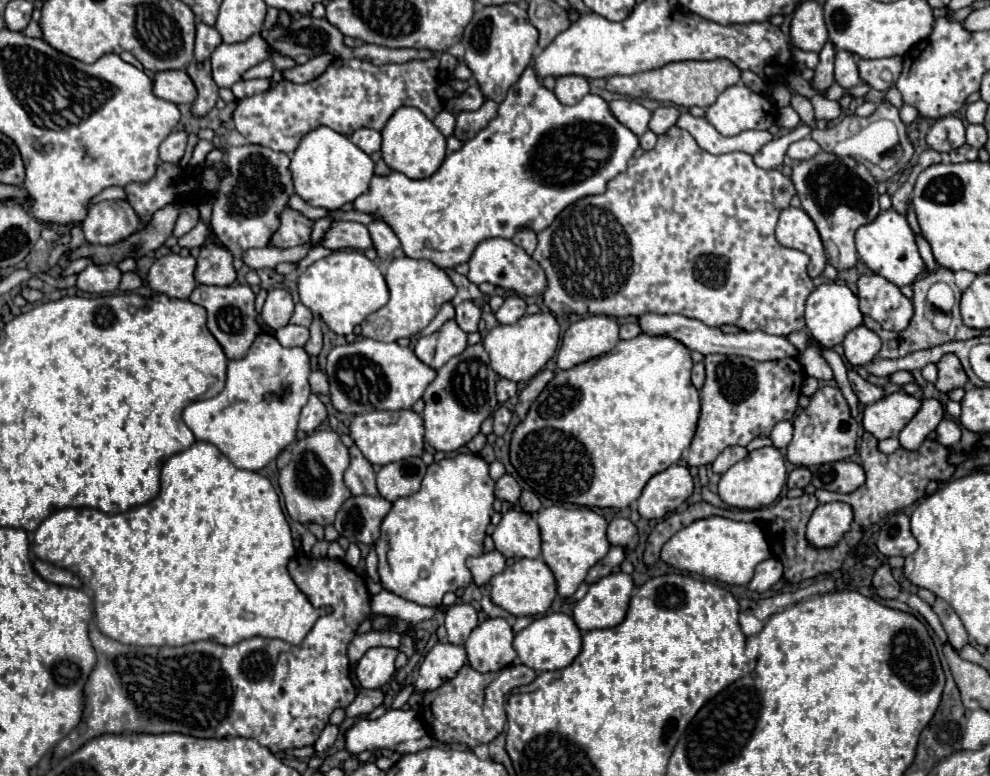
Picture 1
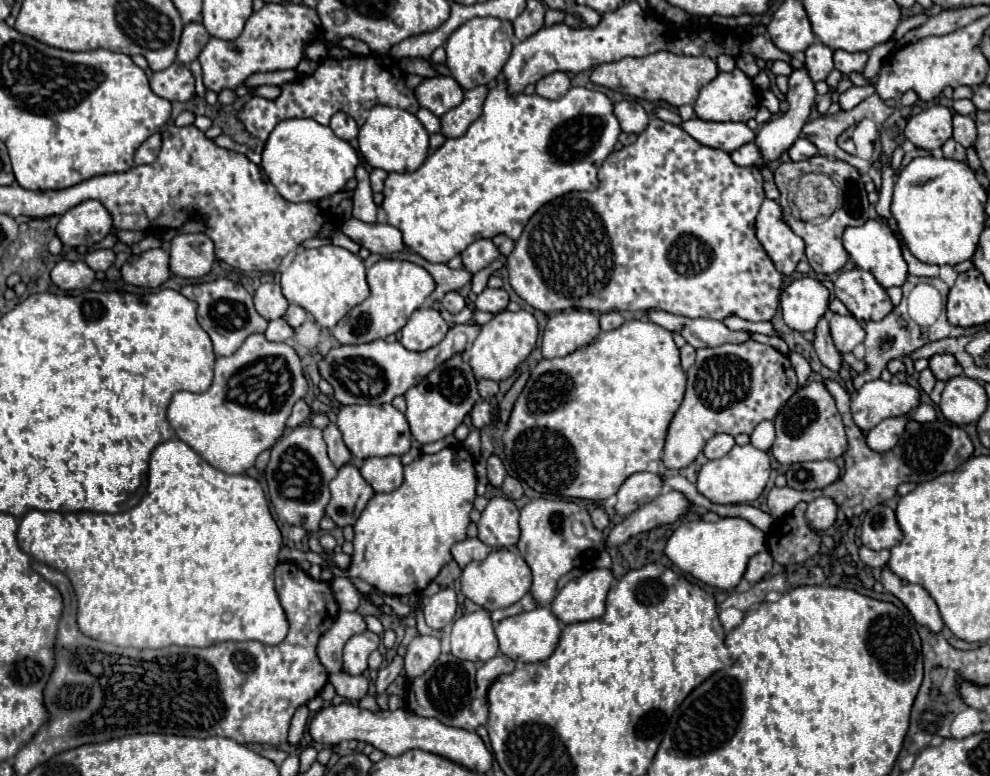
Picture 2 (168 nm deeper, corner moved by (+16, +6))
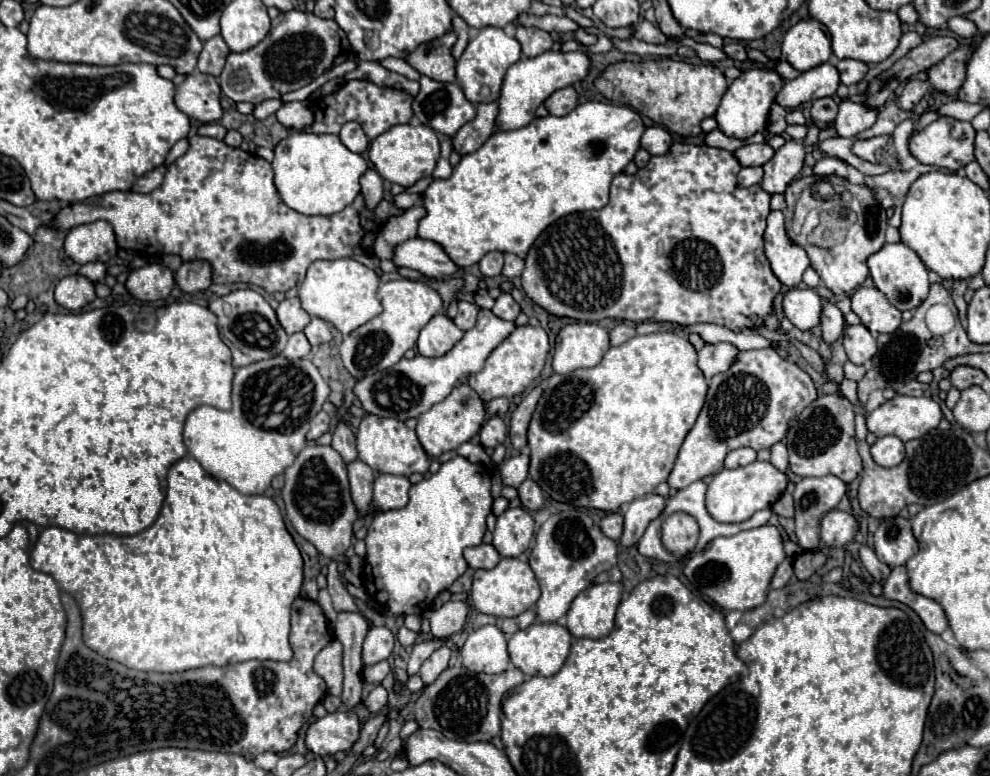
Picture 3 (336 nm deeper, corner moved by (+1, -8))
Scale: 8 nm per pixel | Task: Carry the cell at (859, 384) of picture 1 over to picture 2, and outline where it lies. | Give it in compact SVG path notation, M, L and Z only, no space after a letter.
M822 316L814 328L814 350L820 358L820 362L824 366L828 366L830 370L838 372L840 370L840 364L842 364L842 358L840 358L840 352L836 350L832 338L830 338L830 330L828 330L828 318Z

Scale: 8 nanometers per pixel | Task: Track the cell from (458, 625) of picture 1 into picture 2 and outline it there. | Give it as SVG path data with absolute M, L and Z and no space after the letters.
M442 588L440 592L436 592L424 606L424 616L426 616L426 624L434 630L444 628L446 624L452 622L454 614L456 614L456 594L452 588Z

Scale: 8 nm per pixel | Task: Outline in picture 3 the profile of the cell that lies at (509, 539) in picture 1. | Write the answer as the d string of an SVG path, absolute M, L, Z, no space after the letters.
M507 508L493 530L493 546L503 558L517 558L529 550L535 536L535 522L525 508Z

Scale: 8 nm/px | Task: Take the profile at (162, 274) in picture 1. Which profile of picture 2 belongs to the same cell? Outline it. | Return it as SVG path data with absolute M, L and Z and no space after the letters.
M156 248L146 250L138 256L130 256L120 272L122 280L127 284L158 289L170 278L168 252Z

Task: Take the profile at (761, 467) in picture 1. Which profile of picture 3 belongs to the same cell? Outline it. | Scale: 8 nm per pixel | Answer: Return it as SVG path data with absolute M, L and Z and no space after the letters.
M751 462L747 466L727 470L723 468L717 472L707 486L707 510L717 522L743 522L751 518L755 512L763 508L771 508L777 498L787 488L787 476L785 472L777 470L771 462Z

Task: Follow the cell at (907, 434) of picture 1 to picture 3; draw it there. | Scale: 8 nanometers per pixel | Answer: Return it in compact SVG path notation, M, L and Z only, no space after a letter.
M883 436L871 446L871 456L879 466L893 468L905 458L905 444L897 436Z

